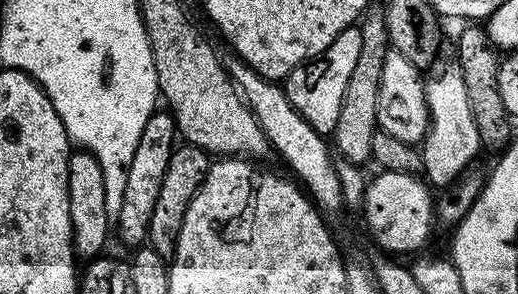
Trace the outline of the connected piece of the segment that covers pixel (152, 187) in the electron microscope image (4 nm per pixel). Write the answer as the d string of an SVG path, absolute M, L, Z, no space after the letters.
M156 109L145 124L145 132L141 132L141 140L137 140L133 161L129 163L129 176L125 178L125 200L121 200L117 215L117 234L119 230L120 240L130 248L138 248L147 242L149 220L153 220L153 208L165 180L165 168L169 168L169 156L176 145L175 117L166 109Z

